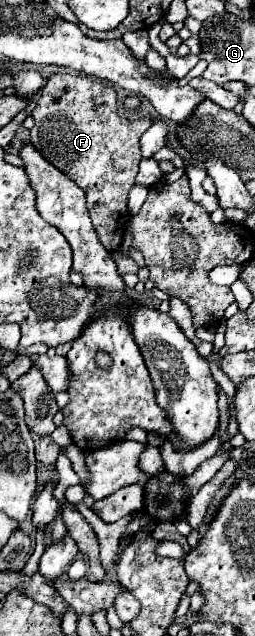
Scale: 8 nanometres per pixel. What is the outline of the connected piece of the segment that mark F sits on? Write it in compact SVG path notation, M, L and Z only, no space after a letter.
M56 73L42 87L34 109L34 127L30 131L30 143L44 159L56 169L66 173L88 199L88 211L100 243L106 251L116 251L122 243L122 235L128 223L128 193L136 183L140 153L140 135L152 125L142 113L126 113L118 109L118 95L94 77Z

